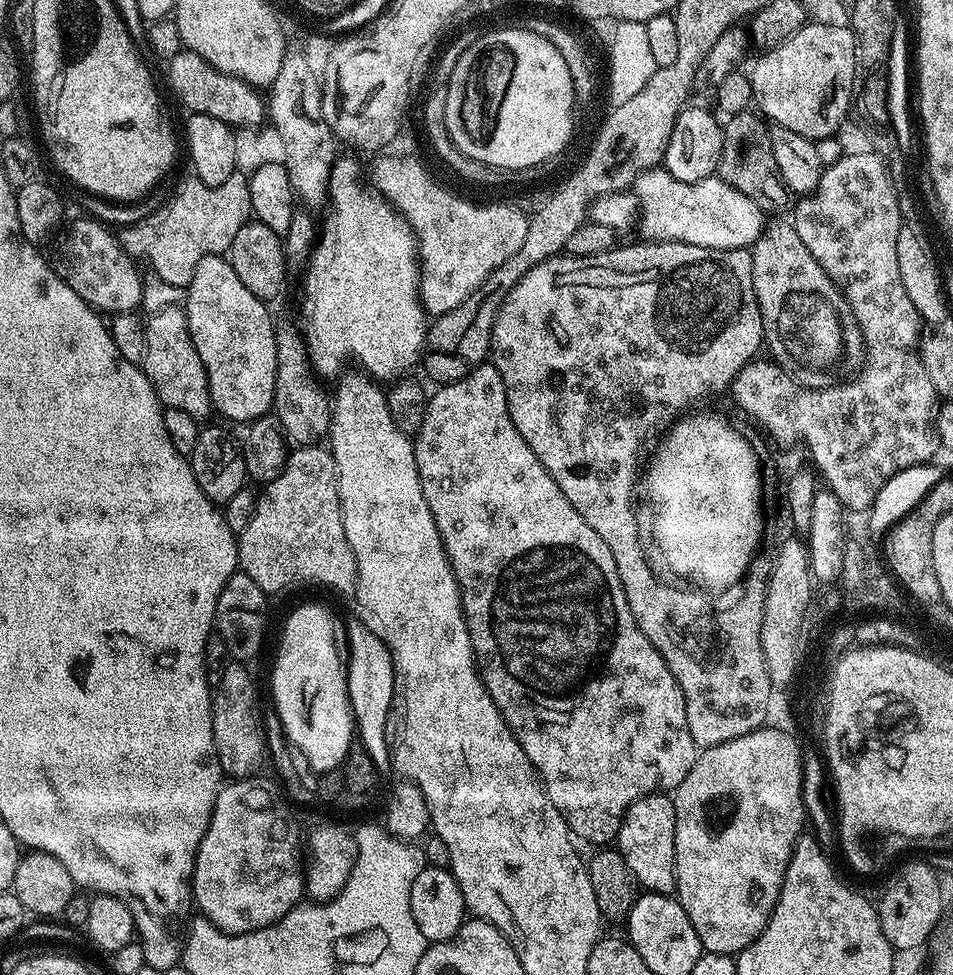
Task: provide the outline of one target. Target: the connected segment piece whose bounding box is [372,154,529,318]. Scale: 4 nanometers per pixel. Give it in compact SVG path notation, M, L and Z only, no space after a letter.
M380 154L376 160L376 165L372 168L374 179L374 186L379 189L381 193L393 205L404 213L409 224L412 226L413 232L416 234L419 251L422 253L422 303L425 311L429 317L435 318L446 314L450 310L457 308L462 302L466 302L466 298L470 298L470 294L474 294L486 282L486 278L490 278L490 274L498 266L502 266L502 262L506 262L510 257L516 253L518 246L522 246L522 242L526 242L526 232L528 230L528 221L522 220L520 216L516 216L516 212L512 212L512 208L492 208L492 212L476 212L476 208L468 208L468 204L460 204L460 200L452 200L452 196L444 196L444 192L436 192L436 188L432 188L432 184L428 184L428 176L424 176L424 172L420 172L420 168L416 168L416 164L408 164L411 155L400 154L399 156L384 156L388 154Z

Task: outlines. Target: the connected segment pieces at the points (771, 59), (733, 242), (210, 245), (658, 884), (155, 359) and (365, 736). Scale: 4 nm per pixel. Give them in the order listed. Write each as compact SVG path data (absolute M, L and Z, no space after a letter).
M808 23L806 27L798 29L786 42L782 42L782 46L763 53L759 57L761 60L750 68L752 98L759 115L767 118L773 125L786 127L794 134L800 134L812 141L837 135L841 131L840 123L843 122L844 115L850 112L850 105L854 100L855 45L855 34L850 29Z
M662 166L644 172L636 180L634 191L642 198L642 224L648 227L653 241L677 240L703 248L751 249L766 229L766 213L746 194L738 194L719 175L702 182L678 182Z
M237 170L222 186L206 186L206 182L189 178L157 212L129 228L119 229L118 235L120 244L133 258L145 256L148 259L156 278L187 289L198 262L207 256L224 256L238 230L251 219L248 176Z
M653 794L638 798L626 810L620 832L614 844L626 858L630 874L634 874L637 885L644 892L657 892L663 896L672 896L676 891L676 851L674 834L676 833L676 811L672 796Z
M183 307L166 308L161 312L149 315L144 326L144 333L146 334L146 350L142 367L148 376L148 381L152 384L152 389L160 399L161 405L164 408L186 410L186 414L190 414L196 421L203 421L203 416L207 412L213 411L212 399L208 389L206 370L202 366L202 358L198 358L198 350L188 333L188 317Z
M361 620L353 621L346 675L348 698L359 743L378 766L391 763L391 752L385 737L385 726L393 700L393 662L387 646Z

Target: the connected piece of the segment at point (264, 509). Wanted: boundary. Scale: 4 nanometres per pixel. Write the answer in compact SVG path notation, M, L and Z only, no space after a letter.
M300 446L287 453L287 463L284 464L280 473L263 485L264 493L262 491L259 493L256 509L254 510L254 518L250 518L250 526L246 526L246 530L242 530L238 534L236 554L239 571L245 572L250 578L254 578L254 582L258 582L260 588L280 588L281 584L286 584L290 580L300 579L301 577L331 581L338 588L356 586L356 559L350 550L350 542L346 538L346 530L344 529L344 519L340 513L340 491L336 485L336 463L331 451L327 447L320 447L324 446Z

